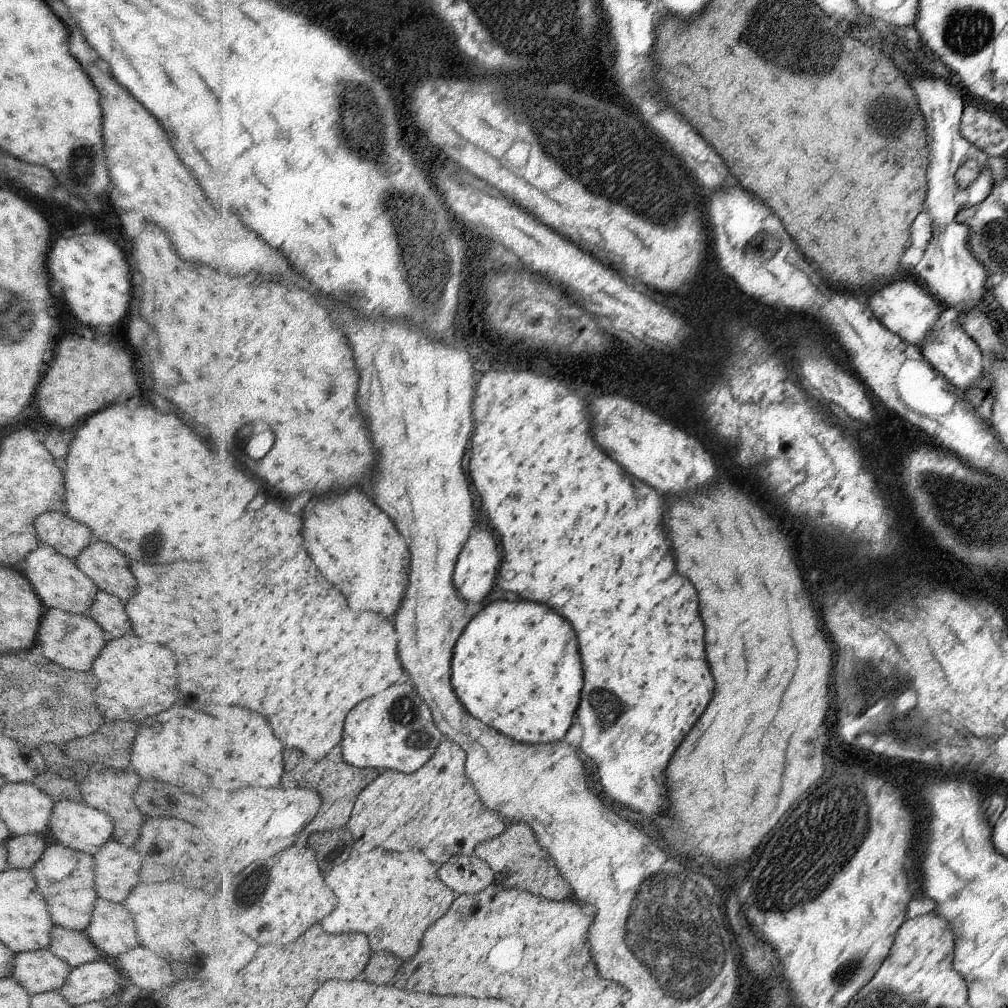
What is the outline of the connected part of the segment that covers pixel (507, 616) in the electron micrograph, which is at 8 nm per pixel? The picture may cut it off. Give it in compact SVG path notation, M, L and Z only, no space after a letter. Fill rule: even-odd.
M490 602L472 613L474 624L466 628L466 636L454 650L453 681L458 696L478 716L498 732L520 740L522 744L550 744L564 738L574 722L580 690L582 690L582 664L572 626L554 610L534 602Z

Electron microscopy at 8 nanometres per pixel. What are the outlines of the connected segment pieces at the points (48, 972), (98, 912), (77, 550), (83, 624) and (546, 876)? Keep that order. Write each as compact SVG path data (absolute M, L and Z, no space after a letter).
M50 949L26 951L15 955L12 978L31 995L59 990L64 986L71 966Z
M97 897L89 926L84 931L101 955L126 954L139 945L134 919L122 903Z
M45 512L35 520L36 536L42 545L50 545L62 556L75 561L92 542L91 530L63 512Z
M47 609L40 621L37 644L43 655L53 663L75 671L90 671L92 662L102 652L113 636L86 613L74 614L60 609Z
M512 824L506 827L506 830L494 839L476 844L473 854L488 862L494 872L495 883L502 888L530 891L550 901L566 900L572 892L570 884L560 876L552 856L538 846L532 828L526 824Z

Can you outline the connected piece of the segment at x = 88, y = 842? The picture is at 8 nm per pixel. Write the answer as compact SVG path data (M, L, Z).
M57 801L47 830L60 845L95 855L112 839L113 822L106 812L82 802Z

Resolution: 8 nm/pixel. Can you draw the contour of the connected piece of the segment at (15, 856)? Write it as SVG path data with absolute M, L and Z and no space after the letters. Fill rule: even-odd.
M41 834L11 836L5 845L8 851L7 868L14 870L32 869L47 849Z

